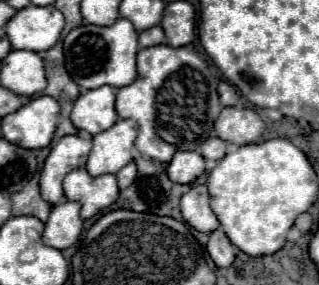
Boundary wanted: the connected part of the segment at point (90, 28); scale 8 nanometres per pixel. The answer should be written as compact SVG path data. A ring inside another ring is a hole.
M118 18L112 26L82 24L64 38L64 56L68 74L78 86L86 90L100 88L104 84L114 88L132 84L138 76L136 54L138 54L138 32L126 18Z

